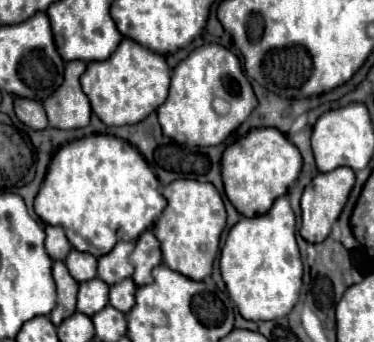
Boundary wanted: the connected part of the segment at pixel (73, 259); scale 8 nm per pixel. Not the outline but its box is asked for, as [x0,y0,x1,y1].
[66,251,98,283]

